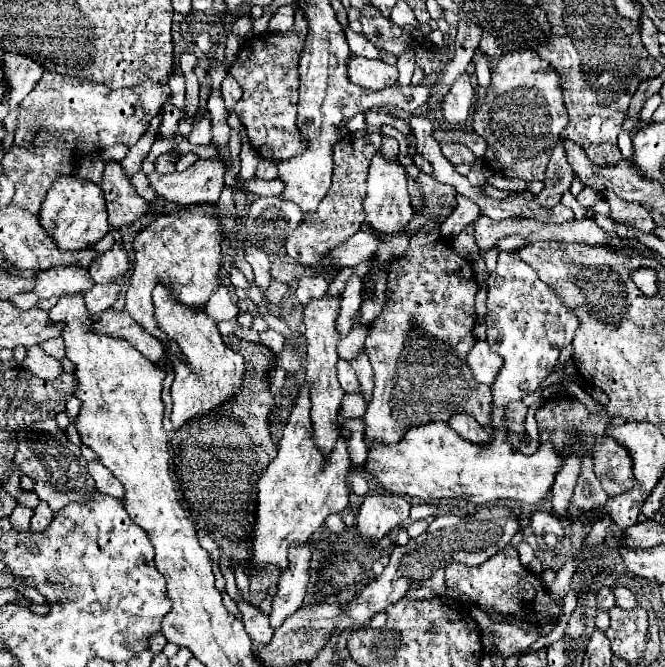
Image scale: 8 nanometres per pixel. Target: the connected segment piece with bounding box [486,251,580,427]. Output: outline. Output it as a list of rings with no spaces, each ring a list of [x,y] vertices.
[[[502,251],[498,265],[488,277],[488,315],[486,315],[486,341],[492,351],[498,351],[504,365],[498,379],[492,385],[494,411],[492,427],[506,427],[504,405],[510,401],[522,401],[528,391],[536,391],[548,377],[562,347],[570,345],[574,331],[578,329],[578,317],[574,311],[526,265],[518,253]]]

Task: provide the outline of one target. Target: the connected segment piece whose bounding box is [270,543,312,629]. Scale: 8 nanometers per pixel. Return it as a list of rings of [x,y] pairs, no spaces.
[[[304,543],[288,553],[288,569],[282,573],[278,583],[278,593],[272,599],[272,611],[270,611],[270,627],[278,629],[286,617],[294,615],[302,599],[306,595],[308,587],[308,569],[310,569],[310,557],[312,557],[312,545]]]

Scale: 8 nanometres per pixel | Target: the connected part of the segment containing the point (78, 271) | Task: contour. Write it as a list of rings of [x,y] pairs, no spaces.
[[[54,267],[36,273],[34,293],[38,297],[62,297],[72,293],[86,293],[94,287],[88,269],[84,267]]]

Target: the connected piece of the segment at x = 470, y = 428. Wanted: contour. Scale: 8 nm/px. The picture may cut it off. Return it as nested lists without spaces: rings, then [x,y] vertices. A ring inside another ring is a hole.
[[[456,413],[450,417],[448,425],[466,441],[470,443],[488,443],[490,441],[490,431],[484,429],[482,425],[478,425],[478,421],[468,415],[468,413]]]

